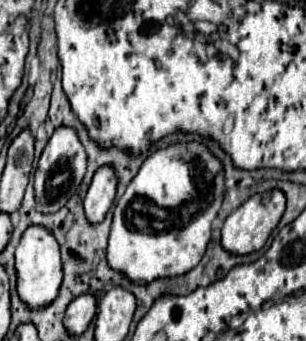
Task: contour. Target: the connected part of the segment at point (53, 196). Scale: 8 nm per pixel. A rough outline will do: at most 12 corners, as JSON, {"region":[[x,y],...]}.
{"region":[[72,128],[46,144],[34,180],[36,210],[58,212],[76,194],[86,152]]}

